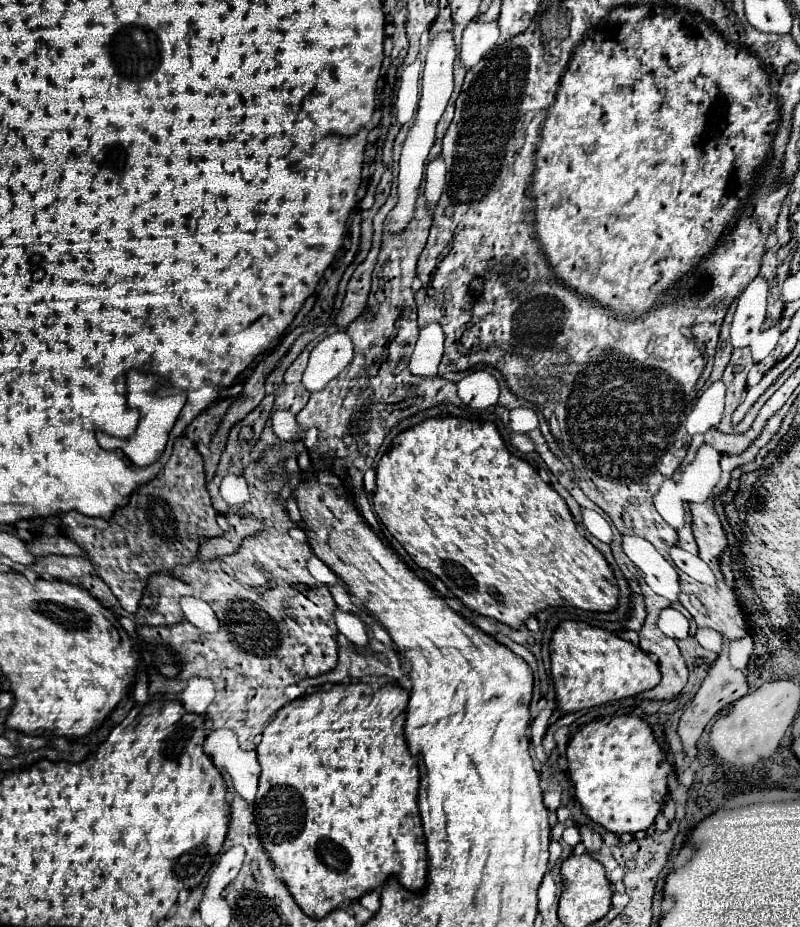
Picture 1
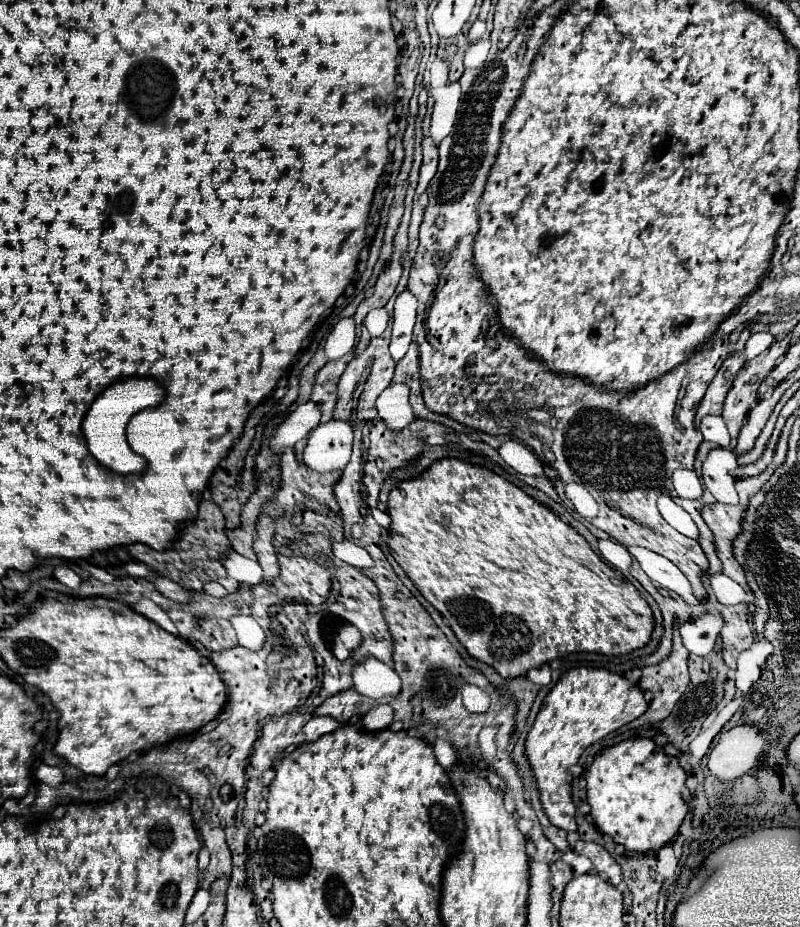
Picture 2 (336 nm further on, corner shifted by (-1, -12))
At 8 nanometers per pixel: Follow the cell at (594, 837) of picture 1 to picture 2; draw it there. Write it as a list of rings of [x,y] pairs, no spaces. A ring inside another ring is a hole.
[[[573,667],[563,673],[551,693],[545,697],[541,711],[527,735],[525,751],[537,777],[541,803],[549,821],[565,831],[577,831],[575,805],[571,801],[569,769],[577,763],[585,747],[599,741],[607,733],[637,719],[647,709],[645,695],[639,685],[619,673],[601,667]]]

